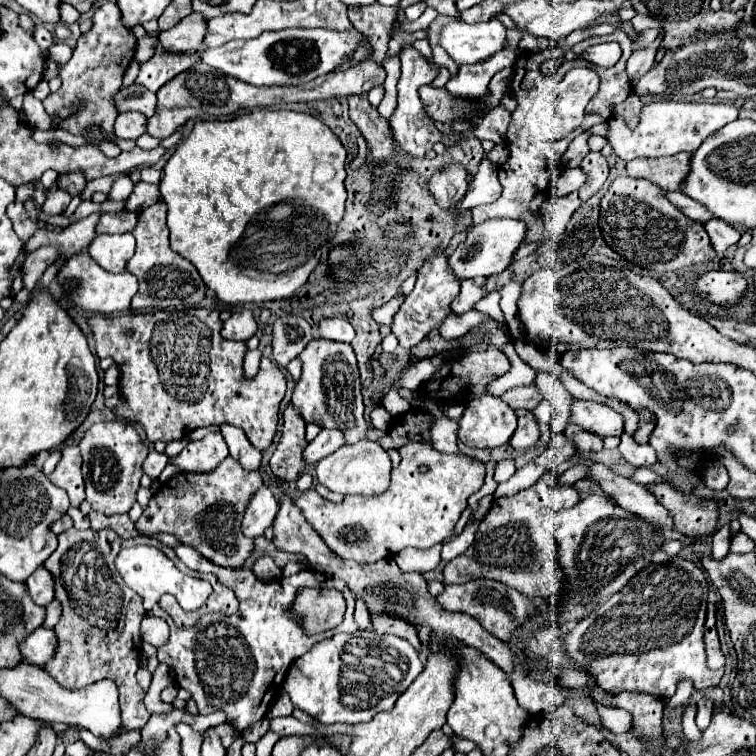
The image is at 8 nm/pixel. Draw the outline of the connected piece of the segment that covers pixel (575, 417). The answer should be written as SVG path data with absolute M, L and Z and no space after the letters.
M573 399L569 423L575 423L583 427L585 431L601 435L601 437L623 433L623 417L615 413L611 407L595 403L595 401Z

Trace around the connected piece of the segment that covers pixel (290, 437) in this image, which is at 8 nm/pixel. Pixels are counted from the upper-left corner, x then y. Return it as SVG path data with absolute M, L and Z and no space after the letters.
M293 403L287 405L283 419L285 419L283 433L269 461L269 467L281 481L295 483L307 465L303 459L303 451L307 447L307 439L305 439L307 421L301 417L301 413L295 409Z

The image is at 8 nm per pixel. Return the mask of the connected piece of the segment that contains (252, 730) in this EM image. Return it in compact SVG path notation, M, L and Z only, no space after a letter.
M263 719L263 721L255 723L255 725L251 725L247 731L243 731L243 739L249 741L249 743L255 743L263 733L267 733L267 729L269 729L269 721Z

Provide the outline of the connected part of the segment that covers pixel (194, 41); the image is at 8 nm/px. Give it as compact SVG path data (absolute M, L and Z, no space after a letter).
M191 13L173 28L161 32L160 44L168 52L184 53L197 51L207 35L207 21L201 15Z

